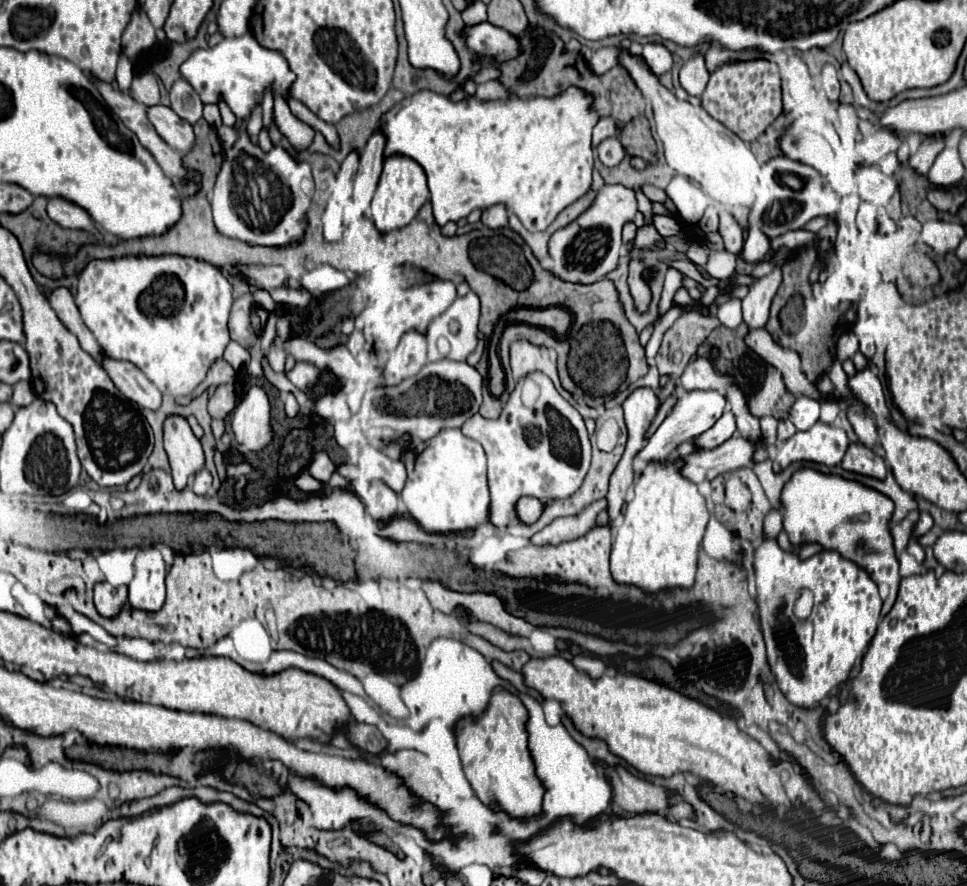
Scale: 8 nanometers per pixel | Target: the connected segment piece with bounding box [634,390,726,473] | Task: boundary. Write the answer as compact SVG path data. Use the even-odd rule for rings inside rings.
M704 390L704 392L686 392L682 394L676 404L672 406L672 410L668 412L668 416L664 418L664 422L656 428L656 432L646 440L646 446L636 454L634 471L641 473L649 462L662 462L670 460L674 456L674 450L680 442L692 440L694 436L702 434L704 430L708 430L724 412L726 406L726 398L722 394L718 394L716 390Z

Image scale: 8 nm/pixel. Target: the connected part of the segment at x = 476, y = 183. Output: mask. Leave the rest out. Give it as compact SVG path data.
M574 86L554 98L510 98L508 102L480 102L478 98L452 102L442 94L420 90L384 112L378 130L386 136L384 156L408 156L424 168L432 214L438 226L444 226L446 222L458 222L474 208L484 210L494 204L504 204L508 212L520 218L524 228L530 232L540 232L546 230L566 206L584 196L592 184L594 152L590 140L592 128L598 122L598 114L590 110L590 104L592 96Z

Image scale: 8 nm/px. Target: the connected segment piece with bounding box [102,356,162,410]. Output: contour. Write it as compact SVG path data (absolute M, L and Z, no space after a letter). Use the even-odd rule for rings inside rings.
M104 356L104 370L116 388L134 404L146 410L158 410L162 404L160 390L130 362L120 362Z

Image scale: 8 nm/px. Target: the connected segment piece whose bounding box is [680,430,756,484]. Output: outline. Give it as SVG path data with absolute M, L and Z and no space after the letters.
M738 430L732 438L728 438L720 448L712 450L694 450L692 454L684 456L684 466L680 468L680 474L694 484L700 484L704 480L712 480L718 474L724 474L728 470L736 470L740 466L752 464L752 454L756 446L746 440Z

